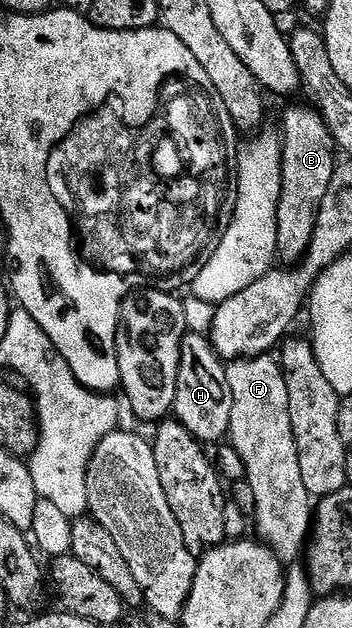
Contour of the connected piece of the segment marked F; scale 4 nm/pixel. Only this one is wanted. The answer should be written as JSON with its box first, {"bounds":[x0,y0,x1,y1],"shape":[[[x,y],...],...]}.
{"bounds":[226,355,314,563],"shape":[[[265,355],[262,357],[242,357],[238,361],[227,362],[226,380],[230,382],[230,391],[232,392],[232,406],[230,407],[230,427],[228,428],[228,437],[230,444],[241,456],[242,463],[245,464],[244,476],[250,483],[250,491],[254,491],[254,533],[263,544],[267,545],[281,561],[285,563],[296,563],[301,560],[302,550],[310,539],[310,532],[314,524],[314,498],[306,491],[306,483],[302,481],[302,470],[298,463],[298,443],[294,437],[294,423],[290,423],[290,395],[286,391],[286,379],[284,371],[280,367],[279,360],[275,356]]]}

